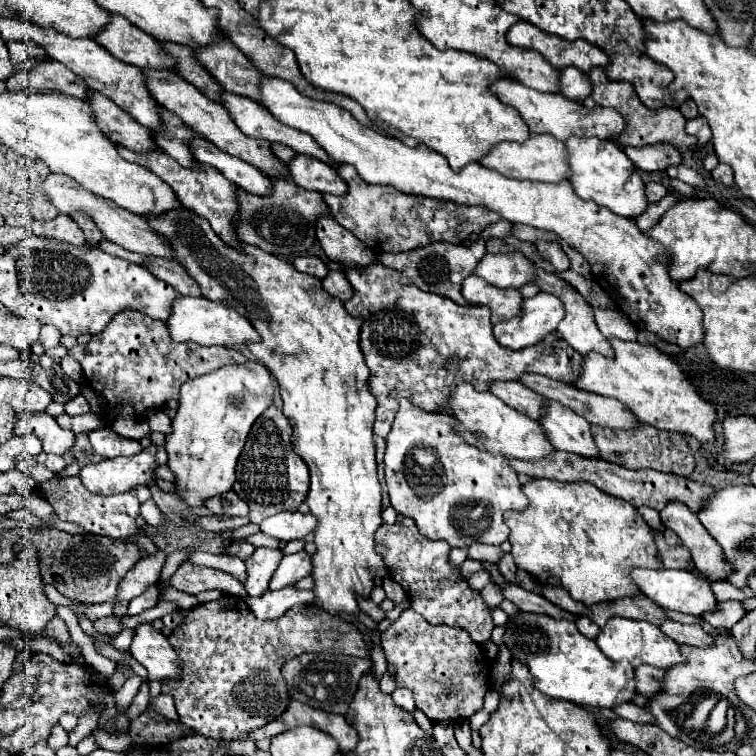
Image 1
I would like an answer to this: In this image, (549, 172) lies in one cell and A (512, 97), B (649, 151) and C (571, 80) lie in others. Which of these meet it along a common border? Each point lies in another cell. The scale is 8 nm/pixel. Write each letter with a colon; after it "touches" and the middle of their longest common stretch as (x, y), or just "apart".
A: touches (549, 134)
B: apart
C: apart

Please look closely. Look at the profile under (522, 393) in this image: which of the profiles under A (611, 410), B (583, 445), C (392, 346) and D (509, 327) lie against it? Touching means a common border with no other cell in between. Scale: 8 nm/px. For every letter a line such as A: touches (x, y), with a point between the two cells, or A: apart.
A: touches (533, 389)
B: touches (543, 410)
C: touches (502, 380)
D: apart

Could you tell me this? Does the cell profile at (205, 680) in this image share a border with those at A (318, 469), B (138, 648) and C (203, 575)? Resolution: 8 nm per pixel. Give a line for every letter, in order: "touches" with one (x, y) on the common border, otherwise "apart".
A: touches (323, 609)
B: touches (177, 659)
C: touches (235, 595)

